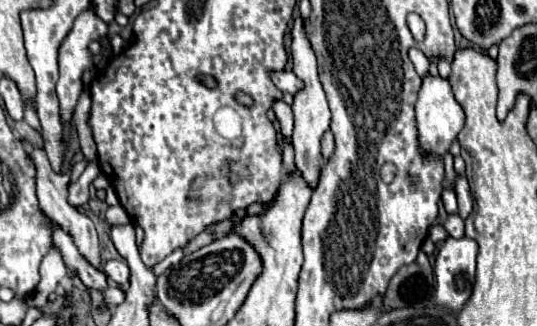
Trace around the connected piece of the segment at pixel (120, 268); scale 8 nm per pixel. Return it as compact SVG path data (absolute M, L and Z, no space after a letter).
M108 261L104 265L104 271L118 285L126 285L128 279L130 279L130 269L128 269L126 261Z

